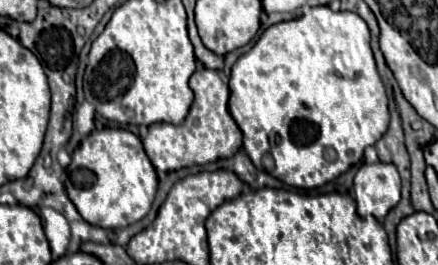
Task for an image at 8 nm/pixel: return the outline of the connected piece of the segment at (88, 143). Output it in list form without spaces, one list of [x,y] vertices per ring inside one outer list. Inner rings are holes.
[[[119,127],[93,131],[79,143],[79,147],[73,151],[71,165],[67,167],[67,181],[69,181],[65,185],[67,195],[73,201],[73,205],[77,207],[77,211],[81,213],[81,217],[87,223],[103,227],[103,229],[127,227],[127,225],[143,219],[149,213],[151,203],[155,199],[155,191],[157,191],[157,173],[155,173],[153,163],[145,155],[141,139],[135,133],[119,129]]]

